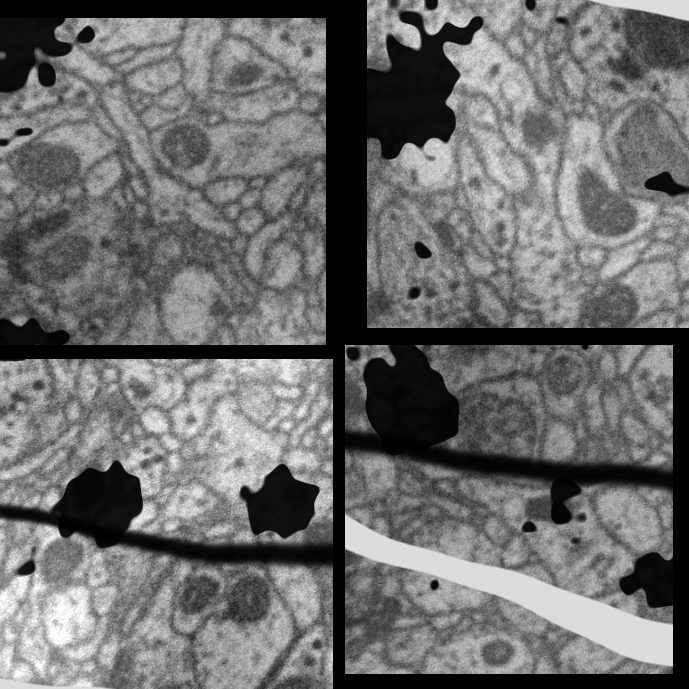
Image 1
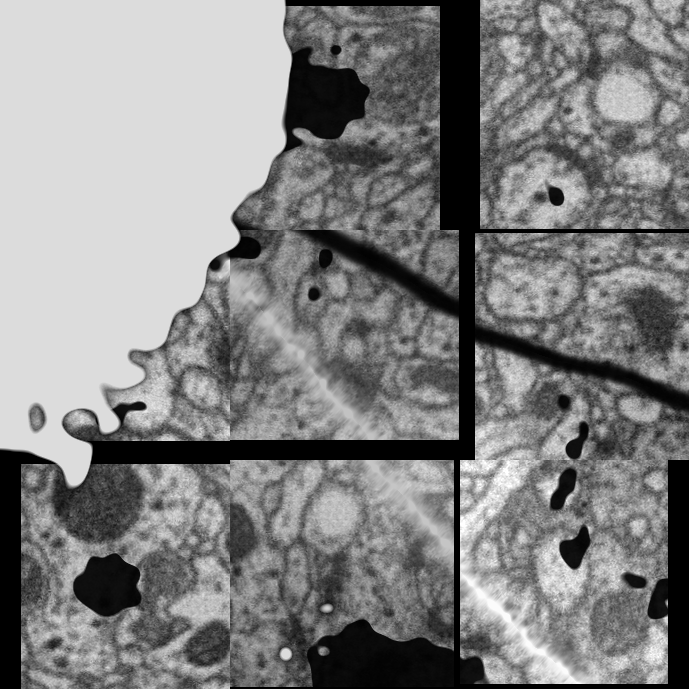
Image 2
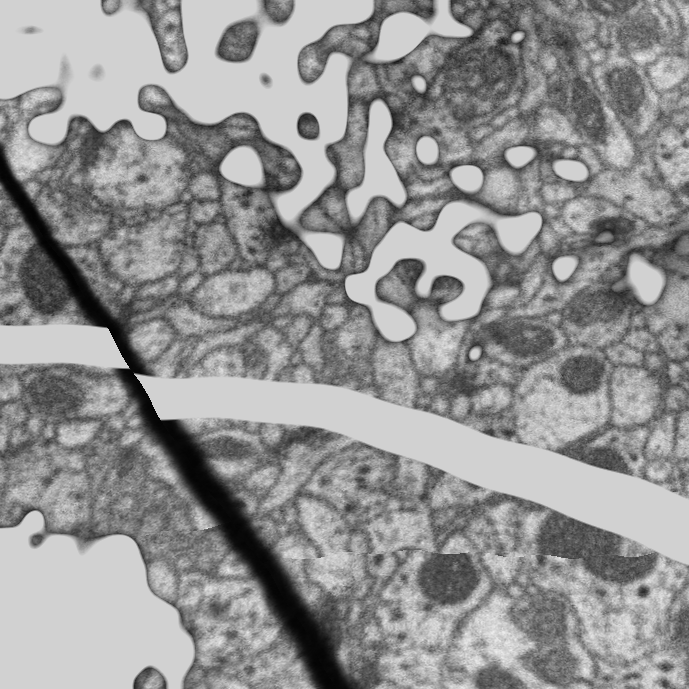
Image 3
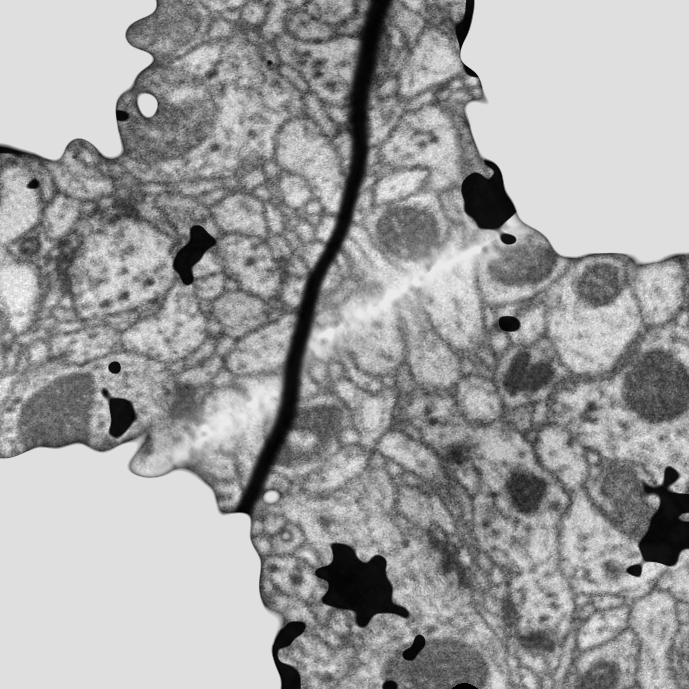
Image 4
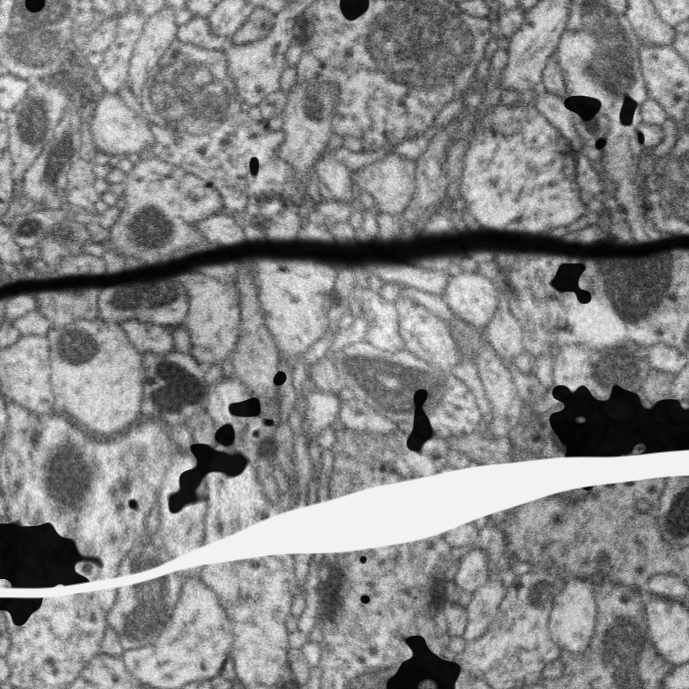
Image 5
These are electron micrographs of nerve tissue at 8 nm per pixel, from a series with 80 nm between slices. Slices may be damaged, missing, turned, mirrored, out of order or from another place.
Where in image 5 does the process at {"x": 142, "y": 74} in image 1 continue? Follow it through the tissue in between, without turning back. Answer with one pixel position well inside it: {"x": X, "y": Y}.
{"x": 471, "y": 297}

